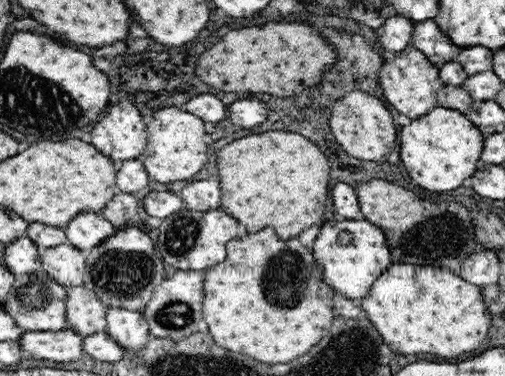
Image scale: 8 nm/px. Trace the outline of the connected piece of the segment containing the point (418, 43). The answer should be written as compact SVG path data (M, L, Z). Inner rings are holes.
M434 20L414 23L413 44L437 67L456 61L462 47L454 45Z

